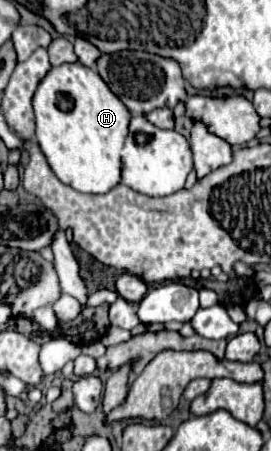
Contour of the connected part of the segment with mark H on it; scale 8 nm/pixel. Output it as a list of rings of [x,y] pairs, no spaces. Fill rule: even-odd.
[[[65,63],[53,67],[35,91],[33,109],[37,119],[37,143],[47,157],[53,173],[65,185],[73,187],[79,193],[107,193],[121,183],[121,151],[129,133],[131,113],[93,69],[81,63]]]

